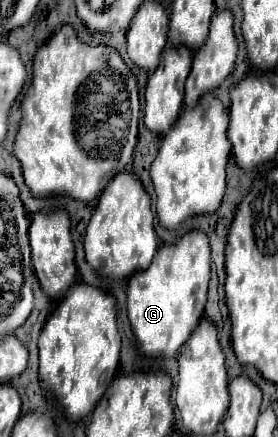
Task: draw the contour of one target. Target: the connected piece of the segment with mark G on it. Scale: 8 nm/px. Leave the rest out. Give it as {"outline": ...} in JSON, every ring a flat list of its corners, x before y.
{"outline":[[201,231,183,235,175,245,159,247,151,267,129,279,127,313,137,337,139,351,145,357,177,357,183,343,197,329,209,287,209,243]]}

